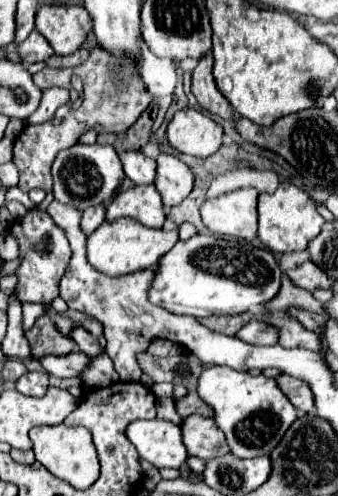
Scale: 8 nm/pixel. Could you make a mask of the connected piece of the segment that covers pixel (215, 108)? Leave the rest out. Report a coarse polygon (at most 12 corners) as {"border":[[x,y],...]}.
{"border":[[212,53],[192,71],[202,109],[234,123],[232,107],[216,89]]}

